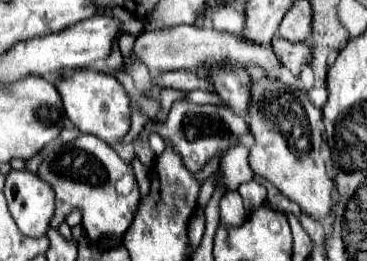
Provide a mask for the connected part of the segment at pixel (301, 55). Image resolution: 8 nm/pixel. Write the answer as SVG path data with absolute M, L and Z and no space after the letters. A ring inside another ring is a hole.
M274 38L272 48L278 52L278 58L282 60L282 66L286 66L294 76L298 76L302 66L312 60L312 48L306 42L290 44L288 40Z

